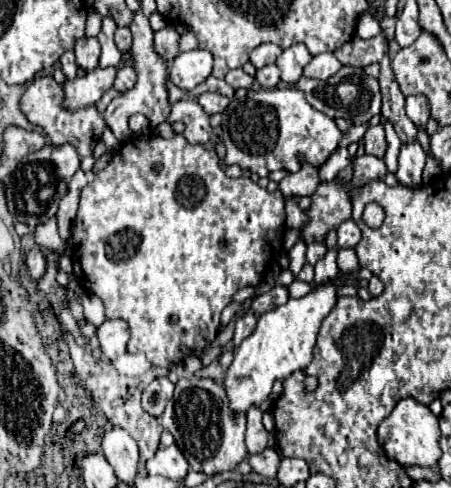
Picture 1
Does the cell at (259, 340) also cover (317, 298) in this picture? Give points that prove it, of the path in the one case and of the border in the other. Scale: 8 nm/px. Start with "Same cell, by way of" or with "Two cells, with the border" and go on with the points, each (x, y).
Same cell, by way of (290, 325)

